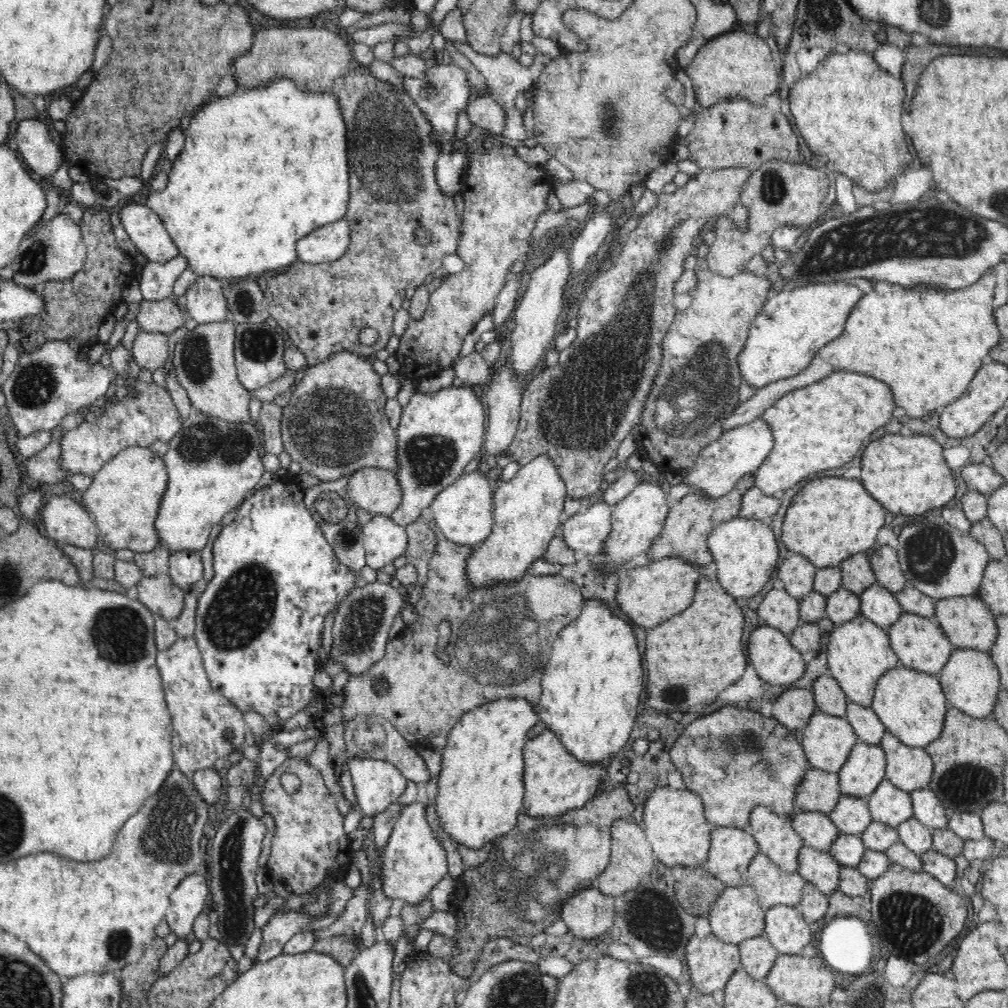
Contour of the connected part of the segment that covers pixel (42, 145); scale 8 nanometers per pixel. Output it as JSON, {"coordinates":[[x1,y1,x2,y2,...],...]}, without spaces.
{"coordinates":[[32,118,17,123,13,142,19,158,36,176,46,178,62,163,62,148,52,141,48,126,42,121]]}

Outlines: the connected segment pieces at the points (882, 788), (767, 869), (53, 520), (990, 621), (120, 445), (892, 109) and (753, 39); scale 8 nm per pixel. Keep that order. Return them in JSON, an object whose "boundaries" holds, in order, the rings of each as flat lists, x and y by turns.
{"boundaries":[[[886,777,876,787,876,790,866,798,873,821,897,826,913,817,912,799,909,792,896,788]],[[760,852,749,862,746,884,753,887,763,908,776,905,798,907,804,883,806,880,797,872,784,872]],[[60,495,50,497,44,505,44,510,42,510,41,521,44,523,46,531,48,531,48,536,62,542,62,544,88,549,100,547,97,526,77,497,73,498,73,500,60,498]],[[977,596,935,600,934,620,940,625,940,628,955,648,974,649,988,653,996,642,997,626,995,616,988,605]],[[137,378,132,386,124,386,127,389,125,398,106,404,98,418,89,416,79,427,63,434,59,442,62,450,60,467,64,469,64,473,93,476,124,448,132,446,149,448,152,444,156,444,156,441,168,444,168,441,182,428,184,419,180,417,172,403,166,386,156,385,153,380,146,383]],[[863,52,834,54,819,63,820,66,814,72,804,78,800,77,791,86,788,104,796,130,812,152,826,156,839,173,853,180,859,191,883,190,892,176,902,174,904,166,908,166,912,158,900,122,904,104,901,77,896,78,889,72,884,72,871,56]],[[729,32,708,40,684,71,690,77,696,101,704,109,736,98,752,105,764,105,766,96,781,82,771,42,746,32]]]}

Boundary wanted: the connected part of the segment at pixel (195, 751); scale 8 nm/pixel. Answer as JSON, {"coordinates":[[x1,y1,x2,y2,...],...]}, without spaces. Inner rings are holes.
{"coordinates":[[192,636,180,637,174,644,180,646,172,645,158,651,156,666,162,676,166,704,172,718,171,743,174,766,182,774,191,777,200,769,212,768,218,758,226,758,240,746,244,747,246,728,242,711,212,688,195,639],[226,728,230,728,234,734,225,736]]}

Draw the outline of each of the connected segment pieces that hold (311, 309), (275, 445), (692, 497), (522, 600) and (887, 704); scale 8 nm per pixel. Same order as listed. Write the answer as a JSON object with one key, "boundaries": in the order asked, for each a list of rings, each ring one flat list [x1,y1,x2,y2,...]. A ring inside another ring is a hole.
{"boundaries":[[[355,65,343,77,342,88,336,90,335,97,338,99,338,107,342,111,346,132,348,132,348,140,346,142,348,142,349,201,344,217,350,227,350,246,344,255,332,262,322,264,310,264,300,260,293,262,281,273,275,273,276,276,270,276,270,280,267,280,267,287,263,291,270,306,268,308,269,321,277,324,278,328,283,329,289,334,290,340,294,343,294,347,298,348,305,356,307,366,314,366,319,362,324,362,331,354,342,350,366,357,368,355,374,355,377,350,385,348,386,344,388,344,388,339,393,334,393,316,402,306,402,301,406,298,406,288,418,286,428,274,432,274,437,268,440,268,444,256,457,254,458,240,460,240,460,234,462,234,462,219,458,216,452,195,443,195,435,183,435,162,438,156,440,156,442,144,431,138,431,126,429,122,422,115,422,110,414,103,414,100,407,95,405,89,396,88,393,84,376,78,369,71,368,67],[414,228,428,228,432,232,428,246,420,246,420,244,414,242,414,236,412,236,412,230],[364,328,375,328,379,332,379,340,371,346,360,343,358,339,360,330,364,330]],[[263,402,259,410,259,423,261,439,264,442,266,454,280,455,284,450,281,435,281,418,283,407,274,402]],[[747,475,734,486,734,489,729,494,720,498,710,499,702,495,702,493,692,491,679,501,672,503,668,518,666,518,666,524,653,540,649,550,646,552,646,556,653,561,670,557,681,558,684,562,691,562,694,566,705,568,713,562,707,545,708,535,717,525,738,517,738,512,742,508,742,495,755,486,754,476]],[[440,538,429,562,426,586,423,588,422,595,417,602,418,618,416,622,412,627,405,626,398,637,387,642,384,658,380,662,376,662,358,676,351,676,344,684,345,699,341,706,344,719,350,721,360,715,369,715,373,719,383,719,390,722,397,729,397,732,410,742,410,746,416,749,440,749,444,748,447,734,452,730,452,726,458,722,457,720,465,712,476,707,500,698,516,698,516,696,517,698,525,698,532,706,537,706,537,702,540,700,542,673,550,655,550,645,556,640,557,635,564,627,580,616,584,603,580,588,572,580,565,580,559,574,544,576,526,573,520,582,503,583,492,589,476,589,476,587,472,587,468,583,468,579,465,577,465,564,472,551,473,547,471,546,458,545,446,538],[378,678,384,678,388,682,388,689,385,694,376,692,376,680]],[[899,665,879,678,870,707,878,715,886,731,896,736,902,744,926,748,944,732,948,706,937,675]]]}

